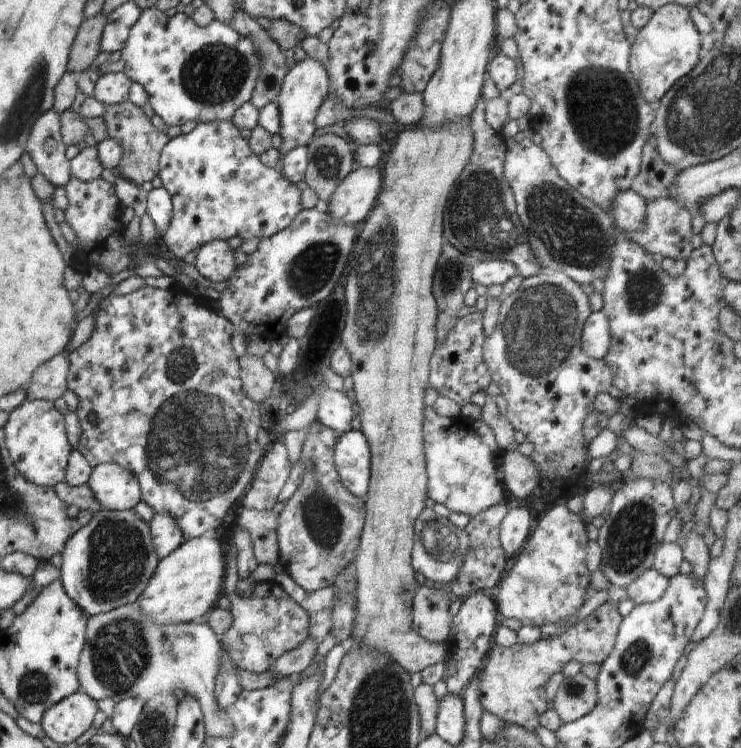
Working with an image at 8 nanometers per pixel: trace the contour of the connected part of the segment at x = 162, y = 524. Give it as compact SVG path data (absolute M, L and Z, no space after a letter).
M154 513L148 524L152 542L160 559L175 551L186 540L179 522L170 514Z

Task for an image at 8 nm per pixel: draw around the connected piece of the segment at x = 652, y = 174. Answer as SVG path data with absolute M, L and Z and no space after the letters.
M651 134L643 146L641 167L632 181L631 189L646 202L656 198L675 198L670 189L679 172L659 157L654 135Z

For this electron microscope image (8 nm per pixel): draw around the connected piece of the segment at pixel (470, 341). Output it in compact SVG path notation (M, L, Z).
M481 311L459 318L446 338L435 346L429 362L429 386L440 396L451 398L461 407L471 402L472 394L478 390L486 390L492 380L483 357L485 338Z

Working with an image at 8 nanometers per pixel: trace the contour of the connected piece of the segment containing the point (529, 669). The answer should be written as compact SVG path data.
M606 601L583 622L568 623L568 626L562 629L561 636L547 640L540 639L533 645L516 643L511 647L503 647L494 643L480 672L479 699L482 708L498 715L504 723L517 724L529 731L534 731L539 725L540 716L549 708L544 690L550 676L561 672L569 660L575 660L581 665L601 665L615 645L622 619L622 615L618 613L617 604Z

